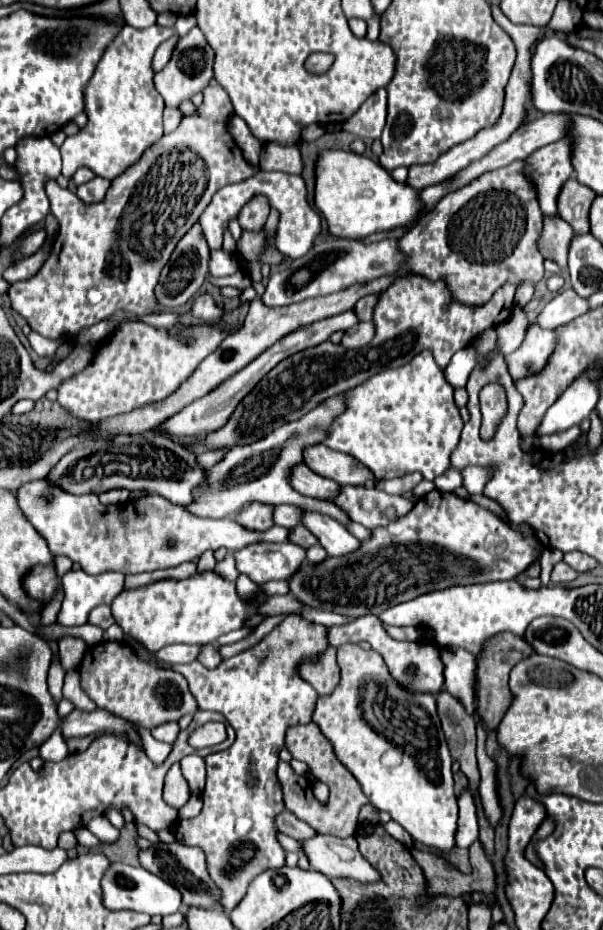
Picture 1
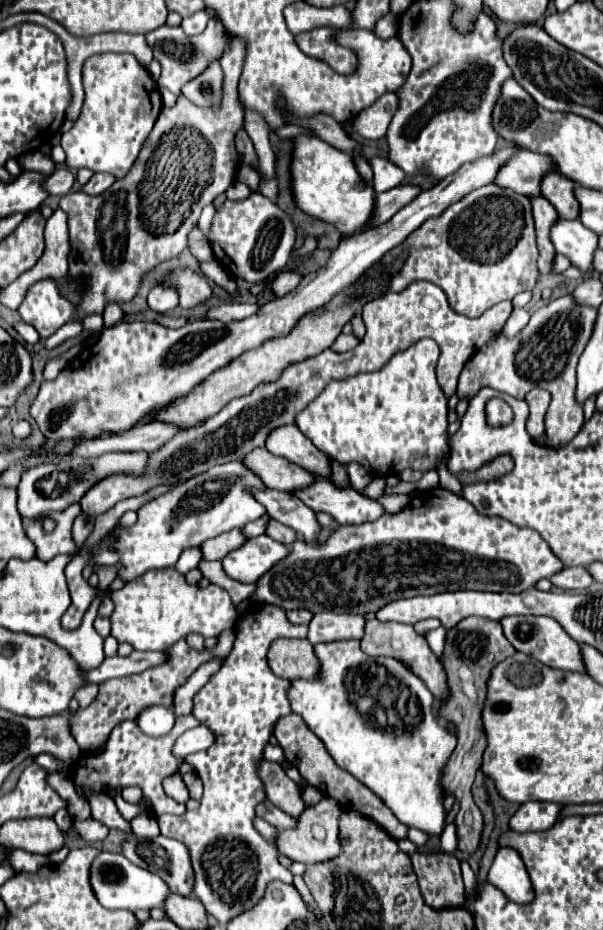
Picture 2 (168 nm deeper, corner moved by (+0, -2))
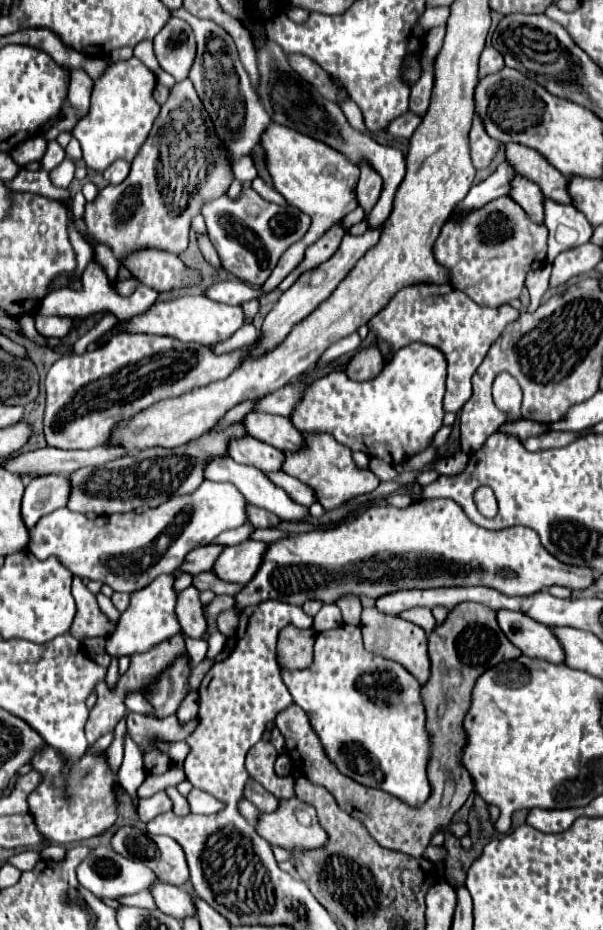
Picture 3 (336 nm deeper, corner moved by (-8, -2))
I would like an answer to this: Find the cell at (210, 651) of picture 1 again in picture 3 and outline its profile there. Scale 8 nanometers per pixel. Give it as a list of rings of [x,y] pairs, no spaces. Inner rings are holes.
[[[188,586],[178,594],[176,604],[176,616],[182,626],[182,632],[190,638],[200,640],[206,632],[206,620],[202,616],[202,602],[198,598],[198,590],[194,586]]]

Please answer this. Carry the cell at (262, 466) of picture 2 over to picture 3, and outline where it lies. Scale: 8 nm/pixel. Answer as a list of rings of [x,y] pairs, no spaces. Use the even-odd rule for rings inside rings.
[[[252,436],[244,438],[244,442],[232,442],[232,450],[228,450],[230,456],[246,466],[254,466],[258,470],[268,472],[280,472],[284,464],[284,452],[276,450]]]

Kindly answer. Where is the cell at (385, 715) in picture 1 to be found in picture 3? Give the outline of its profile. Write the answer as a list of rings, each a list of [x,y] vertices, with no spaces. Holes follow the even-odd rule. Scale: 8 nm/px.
[[[344,624],[336,630],[318,634],[312,666],[304,670],[282,670],[282,678],[294,702],[308,714],[328,758],[332,758],[342,774],[364,786],[384,790],[412,808],[422,806],[430,798],[432,788],[426,770],[430,762],[432,736],[426,728],[426,710],[420,698],[422,686],[398,662],[370,654],[362,644],[362,632],[358,626]]]

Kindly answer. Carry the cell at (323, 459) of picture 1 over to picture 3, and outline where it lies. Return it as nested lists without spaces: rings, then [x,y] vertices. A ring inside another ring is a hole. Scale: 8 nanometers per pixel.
[[[246,414],[244,424],[252,438],[266,442],[282,452],[298,452],[306,446],[300,430],[292,426],[290,418],[272,414]]]

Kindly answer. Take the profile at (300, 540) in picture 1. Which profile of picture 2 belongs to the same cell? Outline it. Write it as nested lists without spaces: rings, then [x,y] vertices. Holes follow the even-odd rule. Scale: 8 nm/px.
[[[270,520],[270,522],[268,522],[268,526],[266,526],[266,534],[268,534],[270,538],[274,538],[276,542],[282,542],[282,544],[288,546],[288,548],[290,548],[292,542],[296,540],[296,532],[294,532],[292,528],[288,528],[288,526],[276,522],[276,520]]]

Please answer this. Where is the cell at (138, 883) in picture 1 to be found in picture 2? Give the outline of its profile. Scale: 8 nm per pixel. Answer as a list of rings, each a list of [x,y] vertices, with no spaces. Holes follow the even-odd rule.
[[[100,852],[92,866],[90,866],[90,882],[92,882],[92,890],[96,892],[98,902],[104,908],[110,910],[150,910],[150,908],[162,908],[166,896],[170,894],[168,886],[164,884],[162,878],[158,878],[156,874],[132,864],[126,856],[122,854],[112,854],[112,852]]]

